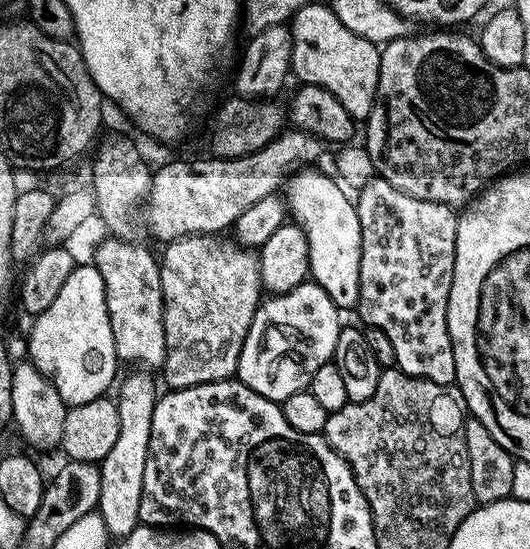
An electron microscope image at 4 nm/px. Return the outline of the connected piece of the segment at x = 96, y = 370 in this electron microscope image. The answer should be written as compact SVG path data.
M77 265L70 277L66 277L66 285L62 285L58 298L50 304L50 309L35 316L31 323L27 358L38 373L52 383L68 407L86 405L86 401L94 401L109 394L108 386L116 375L118 360L114 349L114 333L110 329L110 317L106 309L106 285L102 285L102 273L98 273L94 265Z

